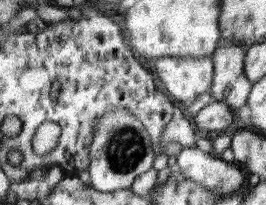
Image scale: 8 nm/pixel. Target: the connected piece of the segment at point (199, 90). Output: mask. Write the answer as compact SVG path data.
M162 57L154 61L152 72L158 74L162 92L173 102L191 102L211 88L213 61L202 58Z

